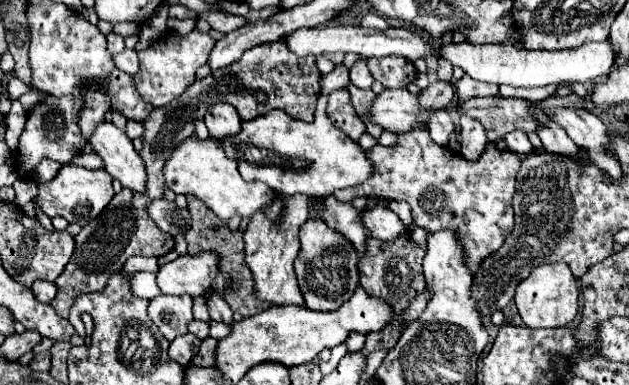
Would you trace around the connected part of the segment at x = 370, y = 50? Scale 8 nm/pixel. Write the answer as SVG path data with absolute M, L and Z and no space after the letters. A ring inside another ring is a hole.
M326 26L326 28L300 28L294 34L286 36L286 44L292 52L298 56L308 54L324 54L324 52L358 52L362 56L404 56L408 60L422 58L430 52L430 46L424 44L424 38L420 34L414 34L406 28L388 28L388 30L376 30L376 28L354 28L354 26Z

